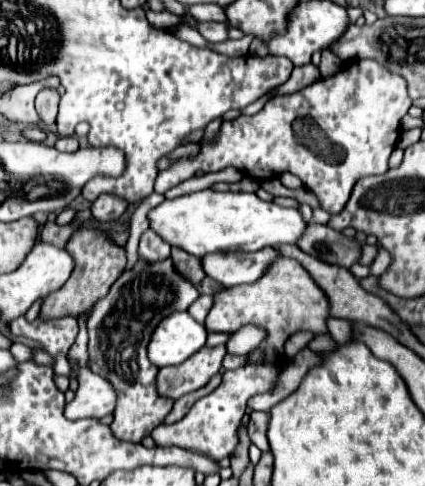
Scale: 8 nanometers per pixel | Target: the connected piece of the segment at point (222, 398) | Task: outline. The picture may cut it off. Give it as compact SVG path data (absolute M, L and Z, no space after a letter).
M249 363L249 367L225 371L221 385L213 393L199 399L181 421L173 425L159 425L157 429L153 429L151 437L161 447L177 445L183 449L197 449L211 455L217 461L221 461L223 457L229 457L239 443L237 433L239 433L241 417L245 415L247 401L253 395L271 391L279 379L281 369L283 369L283 363Z

